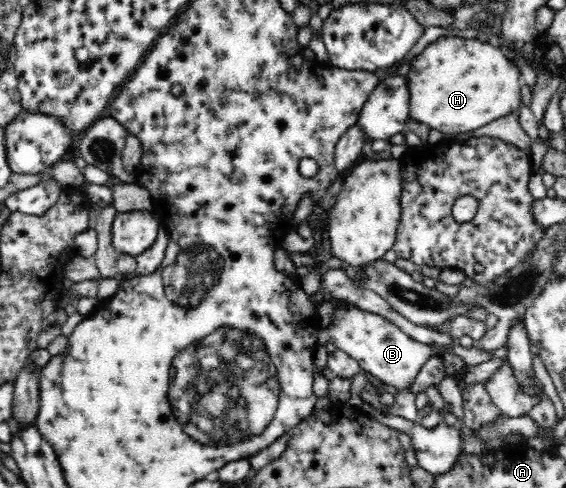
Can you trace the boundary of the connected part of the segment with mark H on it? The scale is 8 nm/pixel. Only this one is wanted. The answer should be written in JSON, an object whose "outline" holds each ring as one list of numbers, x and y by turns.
{"outline":[[443,36,425,46,413,63,406,76,410,91,410,116,418,122,428,124,443,132,445,140,449,134,468,132,482,126,488,126,510,114,520,114,522,102,522,78,520,67,507,56,499,46,493,46,482,38,461,38,460,36]]}

